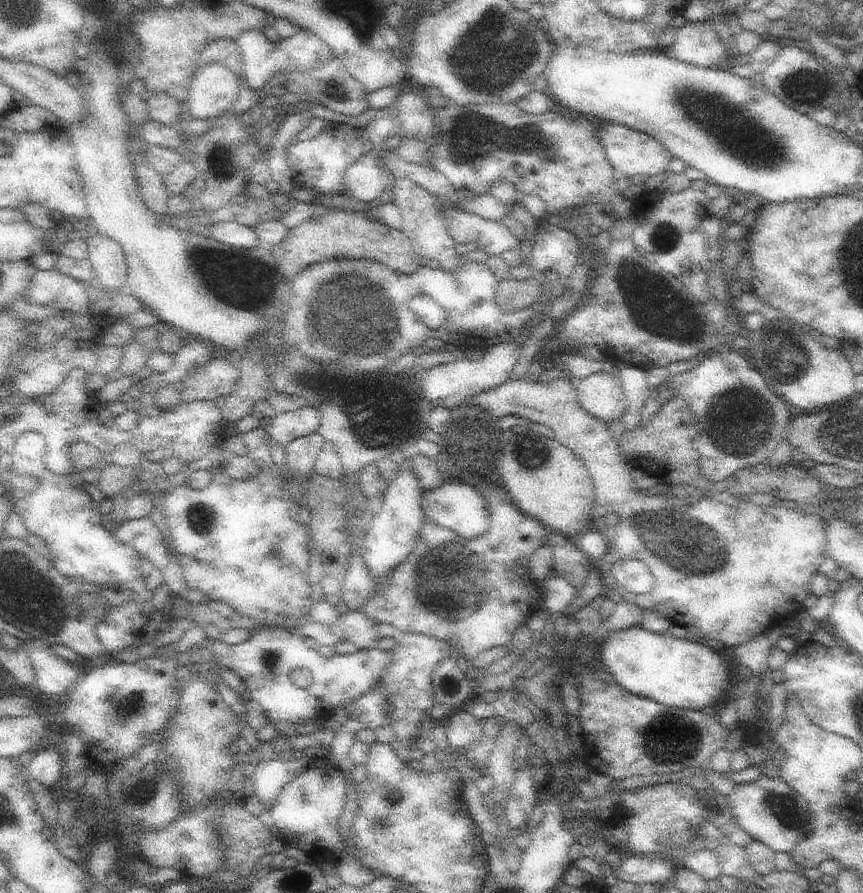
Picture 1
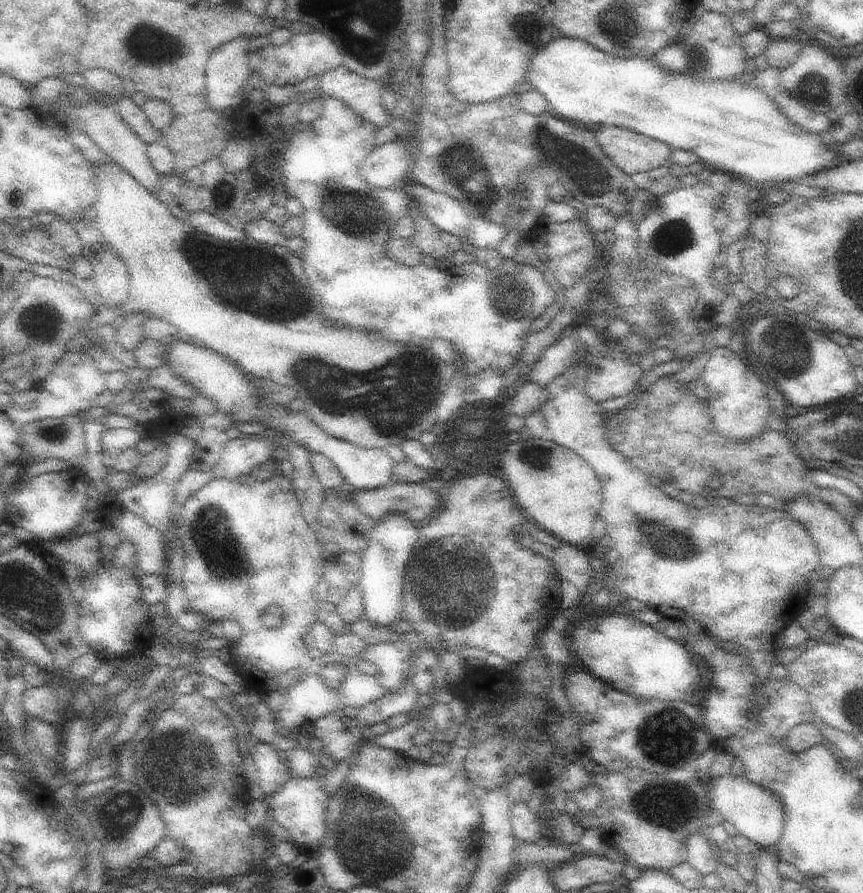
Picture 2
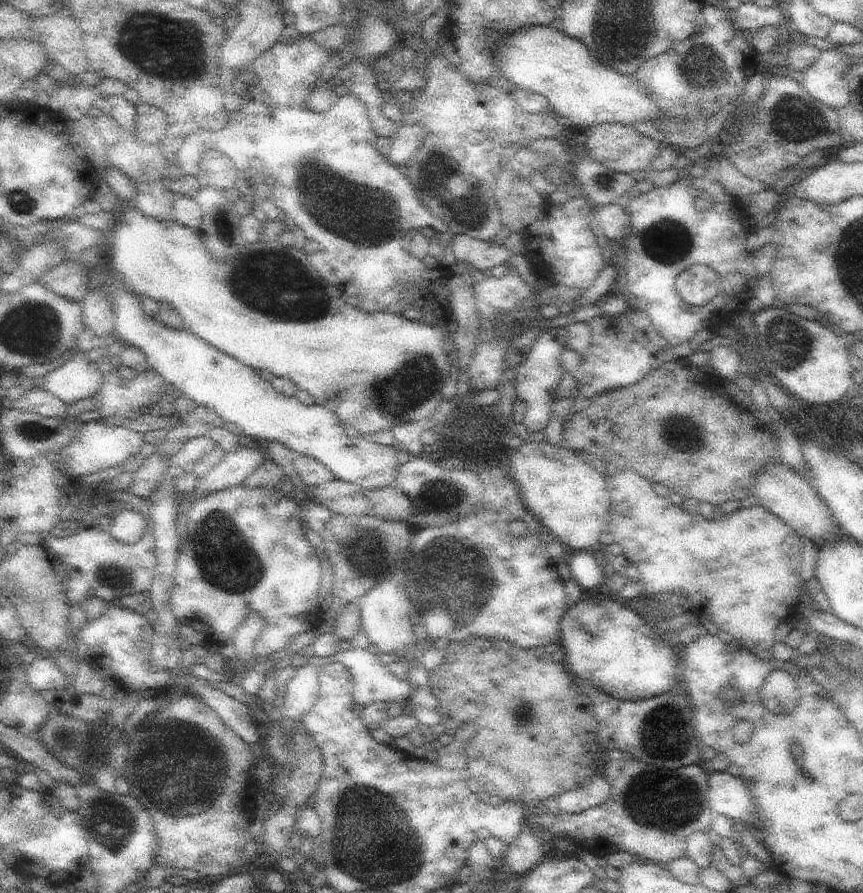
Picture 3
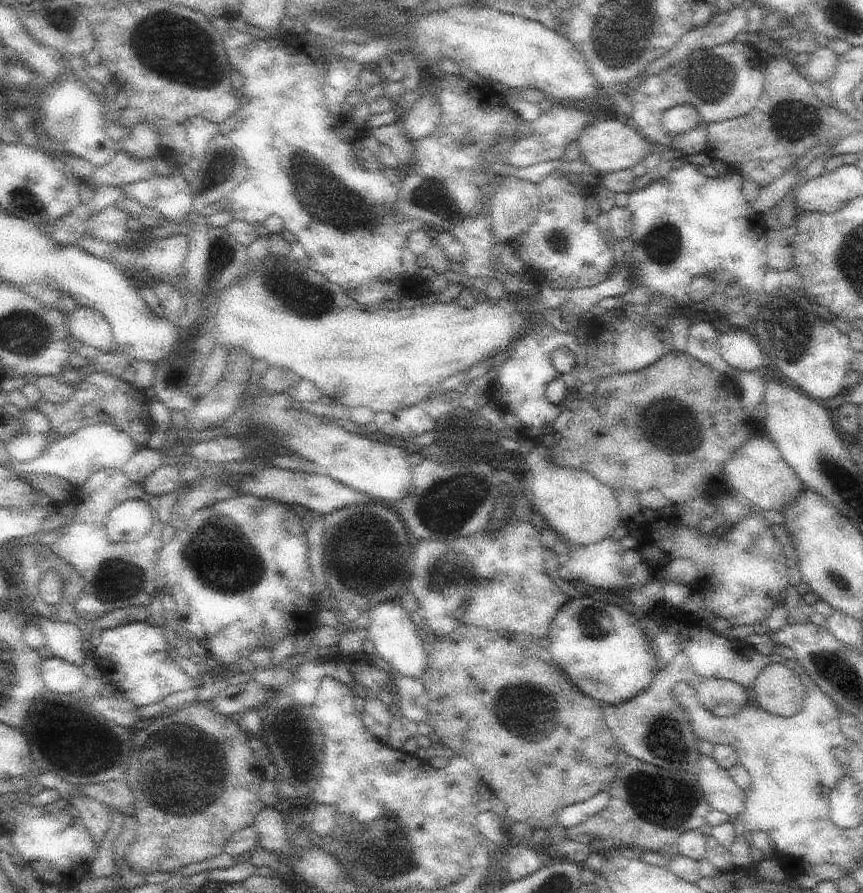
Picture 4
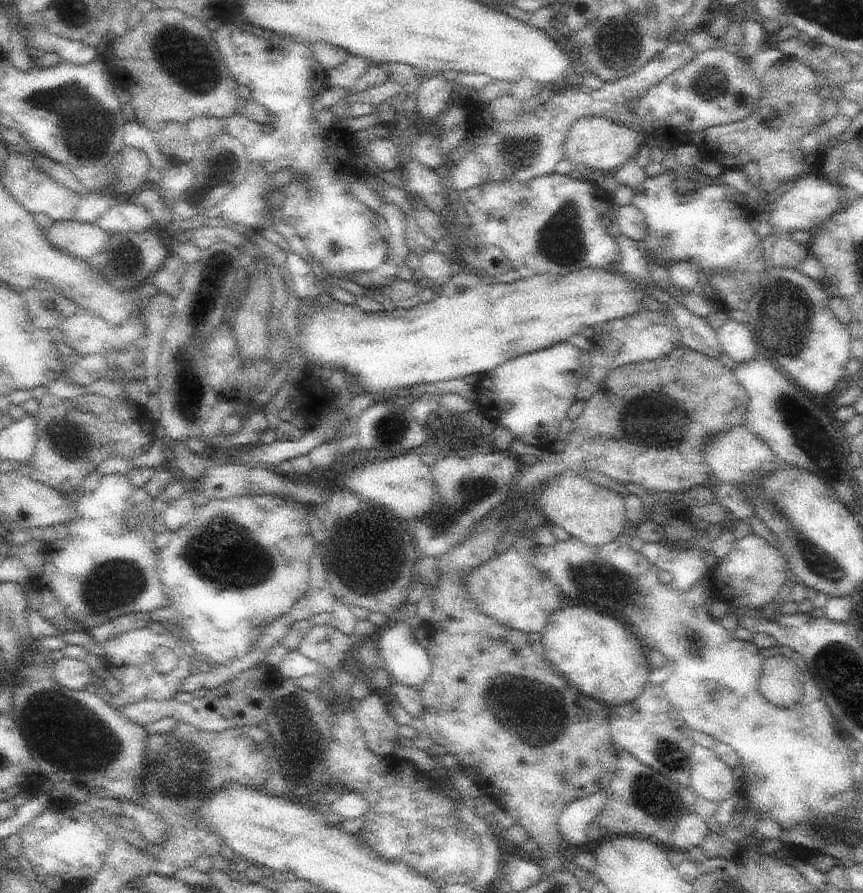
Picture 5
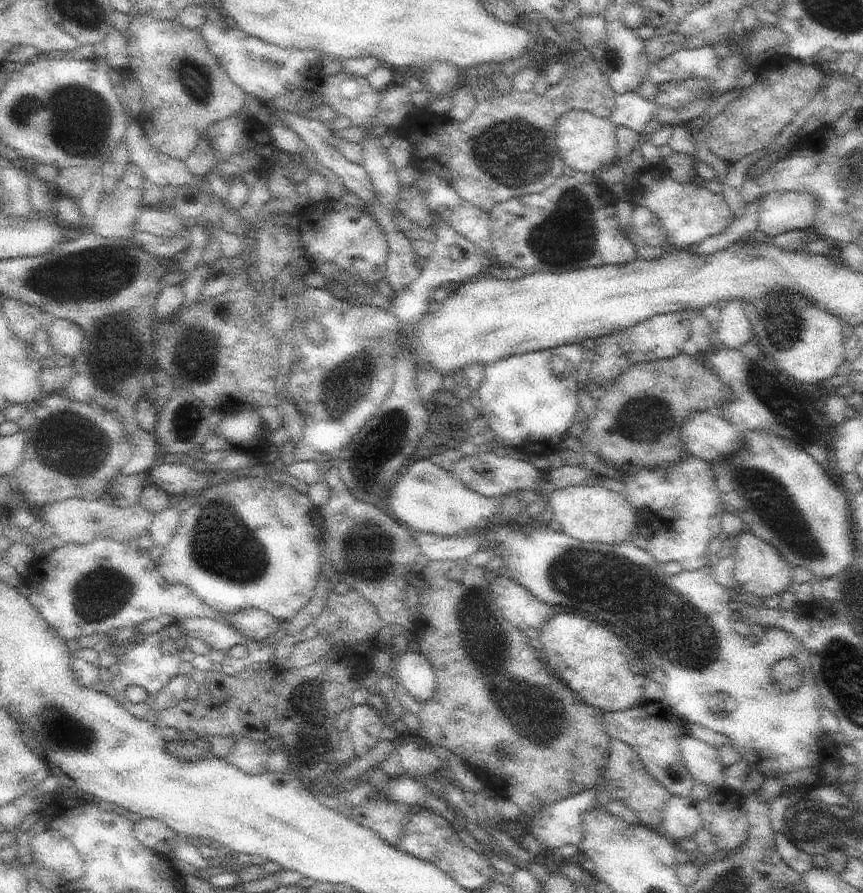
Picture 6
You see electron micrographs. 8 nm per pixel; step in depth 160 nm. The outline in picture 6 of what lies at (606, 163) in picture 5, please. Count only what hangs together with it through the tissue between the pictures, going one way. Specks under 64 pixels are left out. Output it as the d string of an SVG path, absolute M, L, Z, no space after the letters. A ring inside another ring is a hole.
M572 109L561 116L555 124L555 141L565 166L574 171L593 173L617 162L617 126L609 118L596 116L593 112Z

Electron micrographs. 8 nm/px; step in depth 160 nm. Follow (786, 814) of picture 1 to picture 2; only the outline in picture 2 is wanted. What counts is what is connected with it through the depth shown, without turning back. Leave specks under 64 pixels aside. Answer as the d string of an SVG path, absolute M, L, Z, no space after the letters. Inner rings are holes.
M732 773L713 779L708 784L711 807L723 818L731 822L739 831L752 842L759 844L764 850L773 850L778 844L785 825L785 813L779 798L762 788L762 785L749 781L744 775L735 776Z

